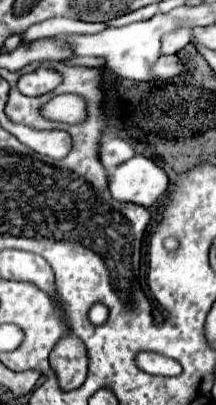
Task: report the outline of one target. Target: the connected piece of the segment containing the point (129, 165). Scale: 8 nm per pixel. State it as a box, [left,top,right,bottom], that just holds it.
[109,156,167,208]

